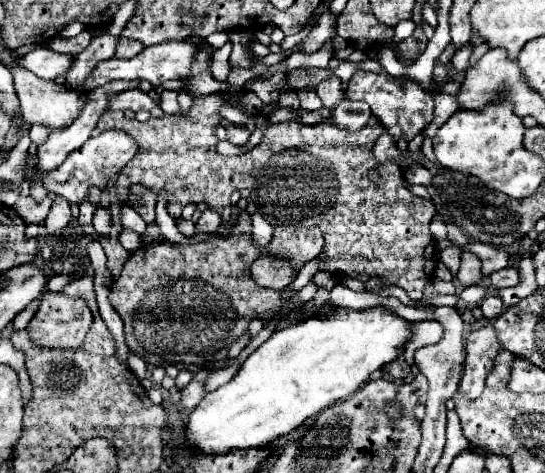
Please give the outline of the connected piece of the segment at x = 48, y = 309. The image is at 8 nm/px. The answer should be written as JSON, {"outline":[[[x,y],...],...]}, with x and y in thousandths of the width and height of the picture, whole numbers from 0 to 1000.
{"outline":[[[79,613],[72,655],[57,672],[50,689],[50,706],[53,706],[53,719],[75,736],[141,740],[156,719],[156,706],[163,698],[163,677],[167,677],[167,655],[149,626],[123,626],[119,617]]]}

